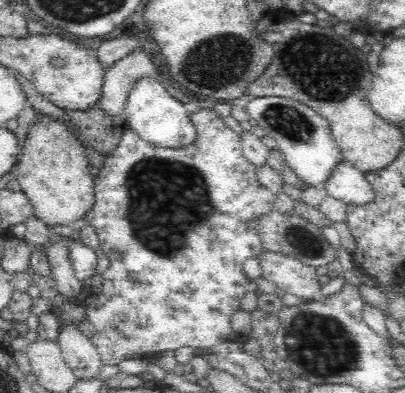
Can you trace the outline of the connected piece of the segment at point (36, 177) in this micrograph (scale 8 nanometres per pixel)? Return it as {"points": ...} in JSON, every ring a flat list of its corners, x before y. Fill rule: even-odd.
{"points":[[49,115,33,124,16,163,16,180,21,184,22,192,27,196,33,208,33,217,41,220,48,228,73,226,84,222,89,210,95,204,95,176,91,175,89,159,85,157,81,141,69,132,67,125,54,120]]}

